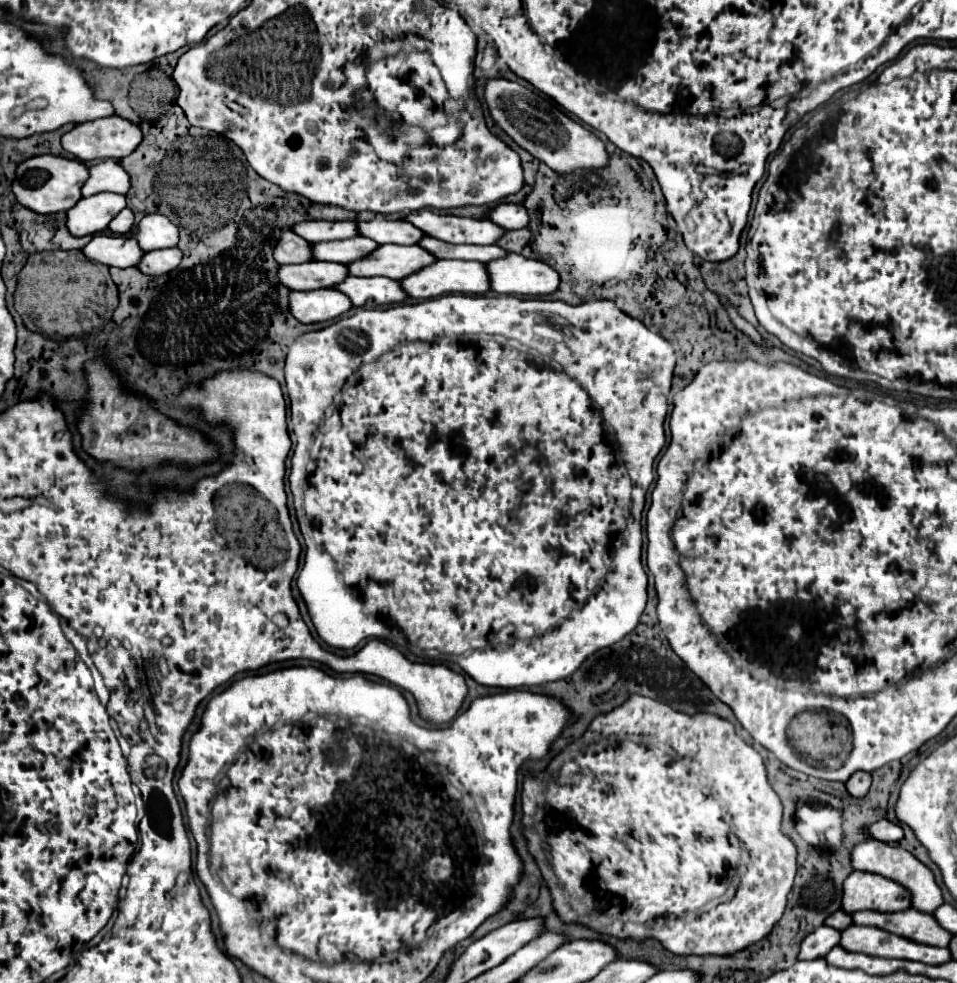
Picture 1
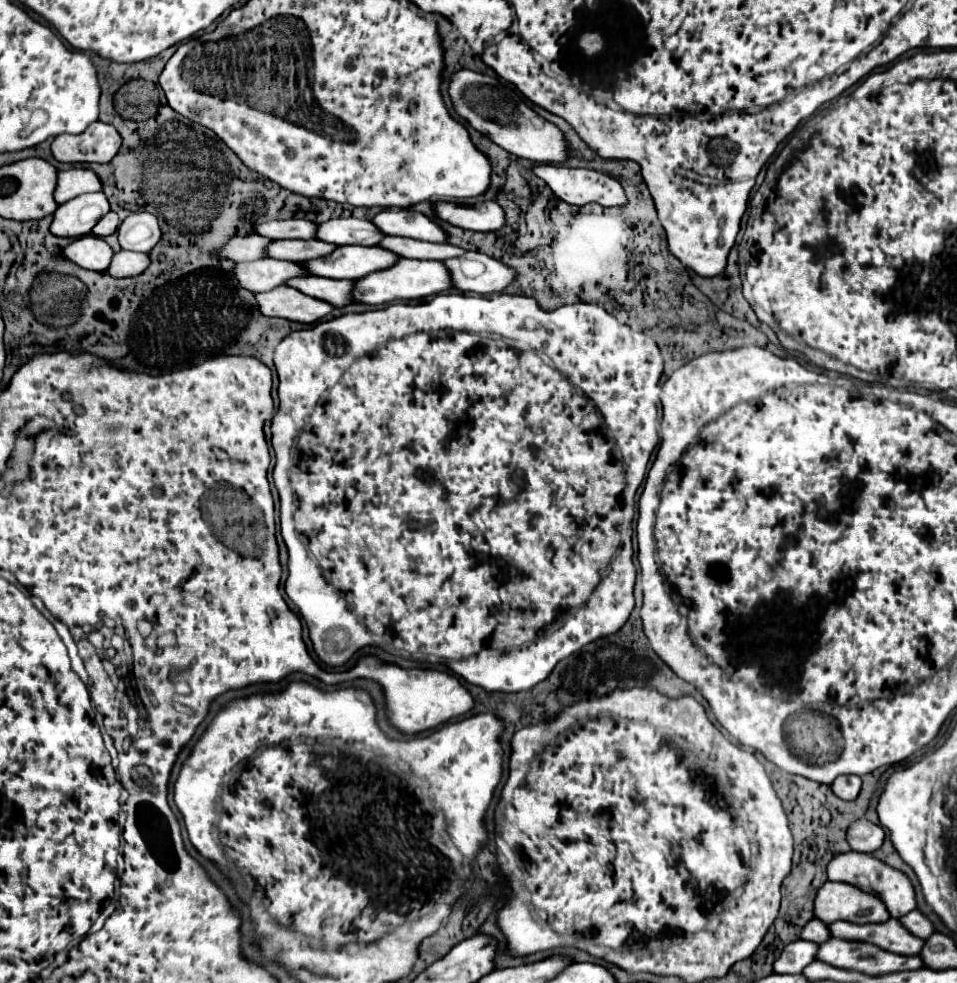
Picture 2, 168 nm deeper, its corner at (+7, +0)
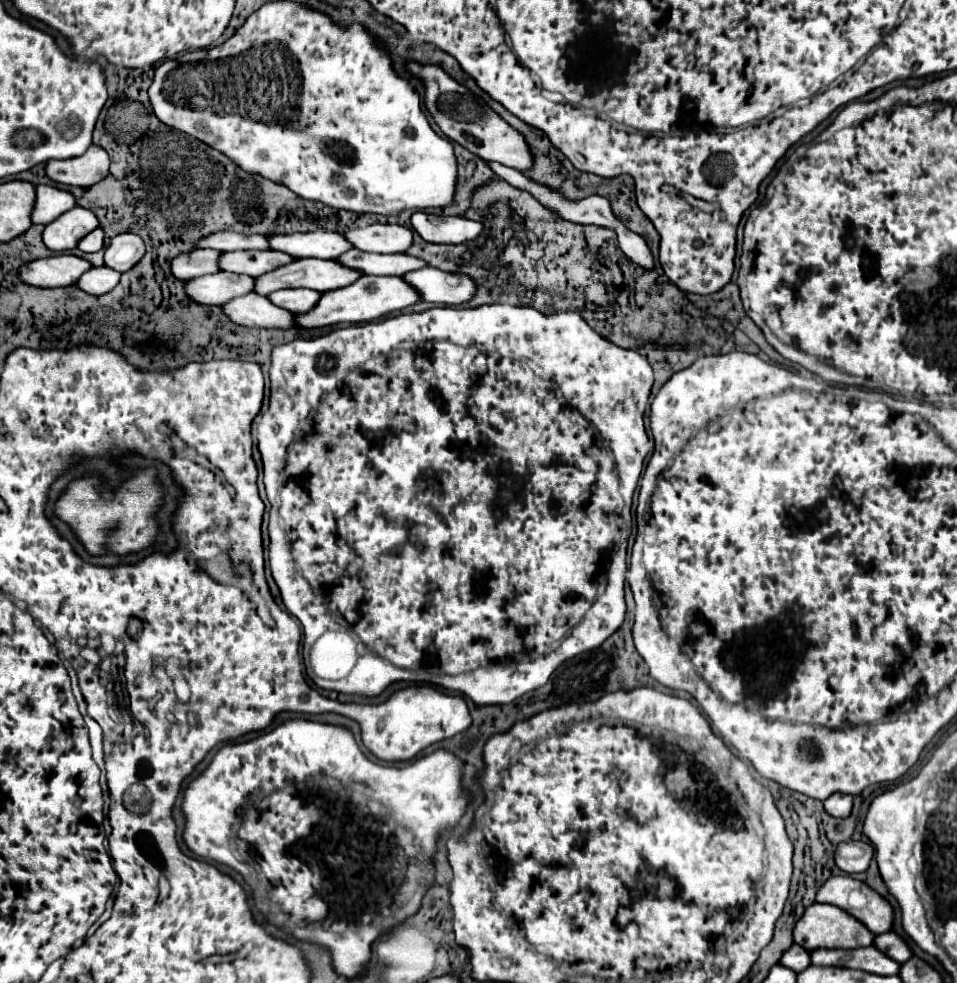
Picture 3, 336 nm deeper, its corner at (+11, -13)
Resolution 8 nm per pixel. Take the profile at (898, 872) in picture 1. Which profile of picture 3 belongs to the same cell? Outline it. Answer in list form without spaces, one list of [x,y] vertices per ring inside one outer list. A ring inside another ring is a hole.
[[[847,874],[829,878],[817,892],[815,902],[833,904],[861,924],[865,924],[873,934],[883,934],[891,930],[893,924],[893,908],[885,898],[881,898],[867,884],[853,880]]]

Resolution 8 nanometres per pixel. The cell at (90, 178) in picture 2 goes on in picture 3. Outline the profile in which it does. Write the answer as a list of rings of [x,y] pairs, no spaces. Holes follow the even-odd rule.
[[[37,186],[31,222],[45,226],[55,218],[59,218],[63,212],[71,210],[73,206],[75,206],[75,198],[69,192],[53,186]]]

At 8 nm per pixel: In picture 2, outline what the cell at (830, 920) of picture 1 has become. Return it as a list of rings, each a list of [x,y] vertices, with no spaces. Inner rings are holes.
[[[811,919],[811,921],[803,927],[801,937],[807,939],[807,941],[815,941],[815,943],[821,945],[823,941],[827,941],[827,939],[831,937],[831,931],[829,931],[827,925],[823,925],[823,921],[819,921],[819,919]]]

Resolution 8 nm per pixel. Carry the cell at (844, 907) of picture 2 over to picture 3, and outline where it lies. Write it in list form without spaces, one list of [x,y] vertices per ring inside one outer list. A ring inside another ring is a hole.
[[[813,904],[805,910],[805,914],[799,918],[799,922],[795,924],[793,930],[793,942],[803,946],[807,952],[819,950],[819,948],[843,948],[843,950],[851,950],[851,948],[859,948],[859,946],[871,946],[873,942],[873,934],[859,924],[855,918],[851,918],[847,912],[829,906],[829,904]]]

